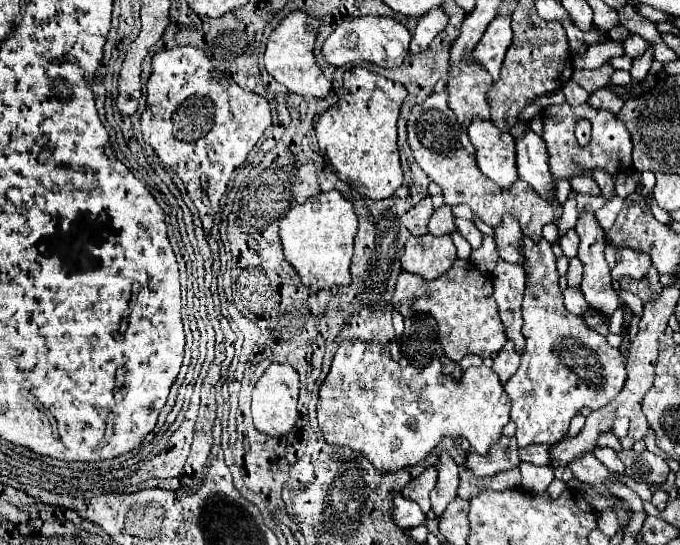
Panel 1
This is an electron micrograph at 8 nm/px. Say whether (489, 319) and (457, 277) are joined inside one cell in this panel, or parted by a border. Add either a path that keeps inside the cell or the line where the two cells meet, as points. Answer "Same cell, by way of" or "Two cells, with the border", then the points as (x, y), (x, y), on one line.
Same cell, by way of (478, 315), (471, 292)

